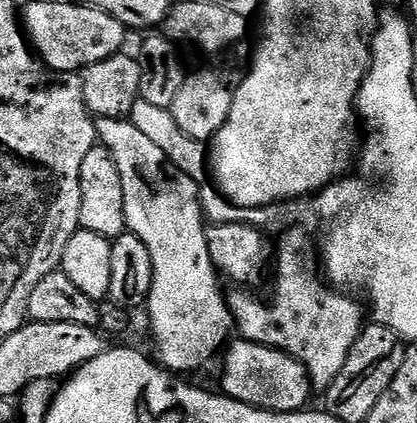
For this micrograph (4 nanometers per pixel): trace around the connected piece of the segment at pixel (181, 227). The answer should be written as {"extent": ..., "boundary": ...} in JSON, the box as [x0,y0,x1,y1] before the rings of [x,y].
{"extent":[95,118,233,376],"boundary":[[[98,118],[95,130],[100,143],[106,147],[121,175],[122,191],[125,194],[125,218],[127,230],[136,234],[149,248],[149,260],[153,260],[153,284],[145,303],[145,311],[151,317],[151,334],[155,337],[155,350],[160,366],[180,376],[191,376],[194,370],[203,370],[228,345],[233,334],[233,319],[228,299],[223,298],[219,287],[220,275],[210,259],[206,240],[208,223],[202,202],[199,199],[199,184],[191,175],[182,173],[165,156],[165,152],[143,135],[141,128],[130,119]]]}

